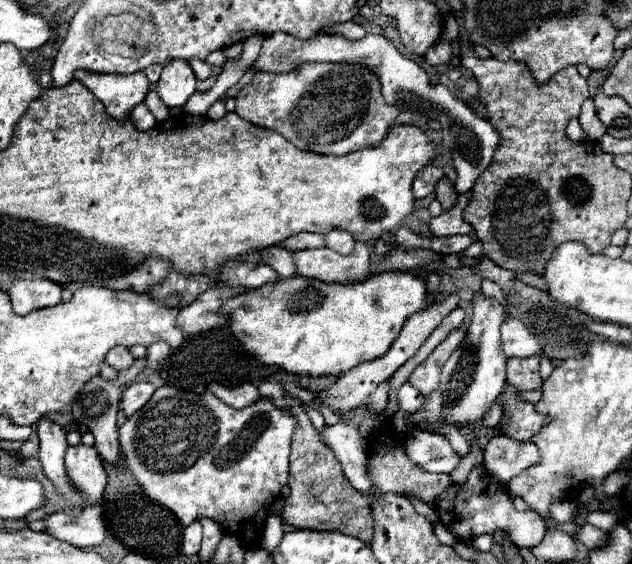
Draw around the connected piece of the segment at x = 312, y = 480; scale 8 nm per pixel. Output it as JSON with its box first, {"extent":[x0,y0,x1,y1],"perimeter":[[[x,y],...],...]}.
{"extent":[259,382,373,542],"perimeter":[[[263,382],[259,386],[259,392],[263,396],[275,398],[275,404],[279,408],[289,408],[297,416],[297,428],[293,434],[293,446],[291,446],[291,472],[289,472],[289,488],[291,494],[285,498],[283,506],[283,522],[301,530],[339,530],[343,534],[349,534],[353,538],[359,538],[363,542],[371,542],[373,536],[373,520],[369,510],[369,500],[365,500],[355,488],[351,488],[349,480],[343,476],[341,466],[337,464],[337,458],[333,452],[319,442],[317,432],[301,408],[301,400],[293,398],[285,392],[285,388],[277,382]]]}

